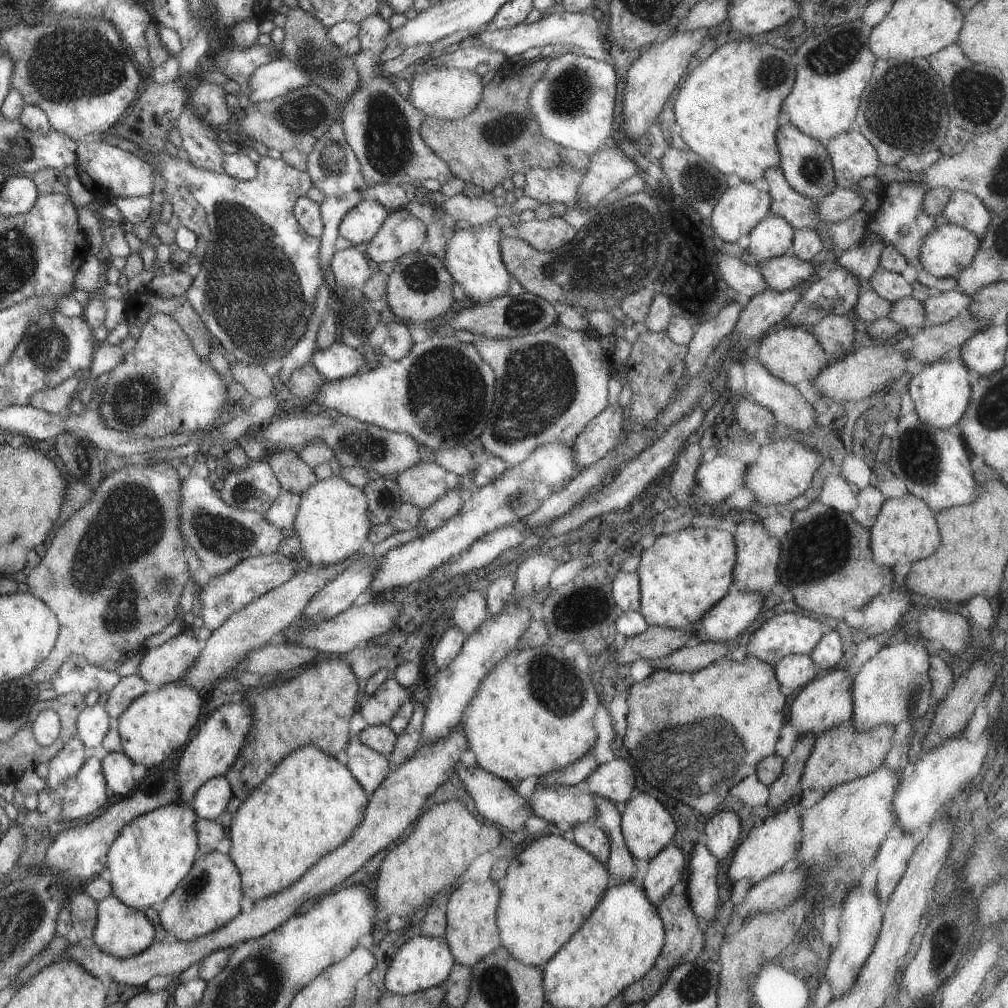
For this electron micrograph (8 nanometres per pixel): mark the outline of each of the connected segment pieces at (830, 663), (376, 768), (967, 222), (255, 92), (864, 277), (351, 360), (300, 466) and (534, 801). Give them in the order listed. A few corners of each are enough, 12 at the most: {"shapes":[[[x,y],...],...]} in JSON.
{"shapes":[[[823,633],[808,655],[774,664],[781,688],[797,690],[837,668],[846,644]],[[348,740],[347,771],[372,794],[388,776],[387,759]],[[951,190],[941,213],[978,239],[992,214],[973,194]],[[279,55],[249,76],[249,103],[307,85],[305,70]],[[871,232],[836,258],[868,287],[885,245]],[[338,341],[315,348],[310,363],[323,379],[355,374],[366,361]],[[294,450],[265,461],[283,492],[300,494],[316,482]],[[537,783],[525,804],[533,815],[571,828],[595,816],[575,785]]]}

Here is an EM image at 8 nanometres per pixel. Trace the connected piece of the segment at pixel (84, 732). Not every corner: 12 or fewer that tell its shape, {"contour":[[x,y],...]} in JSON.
{"contour":[[99,704],[76,718],[76,737],[89,752],[108,732],[109,716]]}

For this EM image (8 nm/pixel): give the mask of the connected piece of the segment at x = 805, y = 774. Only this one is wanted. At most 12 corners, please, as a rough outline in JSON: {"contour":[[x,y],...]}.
{"contour":[[850,720],[815,736],[800,792],[824,794],[884,761],[894,728]]}

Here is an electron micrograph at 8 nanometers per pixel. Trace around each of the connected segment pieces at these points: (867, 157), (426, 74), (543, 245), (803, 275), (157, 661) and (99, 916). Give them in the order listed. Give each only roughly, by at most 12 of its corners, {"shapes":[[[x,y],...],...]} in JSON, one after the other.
{"shapes":[[[857,130],[824,146],[833,171],[852,184],[879,166],[873,146]],[[445,66],[414,72],[404,102],[433,120],[466,116],[481,76]],[[561,217],[513,220],[510,232],[539,252],[564,247],[580,227]],[[790,255],[759,260],[768,288],[788,291],[815,274],[810,262]],[[181,631],[142,656],[138,676],[157,687],[195,662],[205,641]],[[110,895],[96,903],[91,940],[111,957],[153,944],[143,913]]]}

